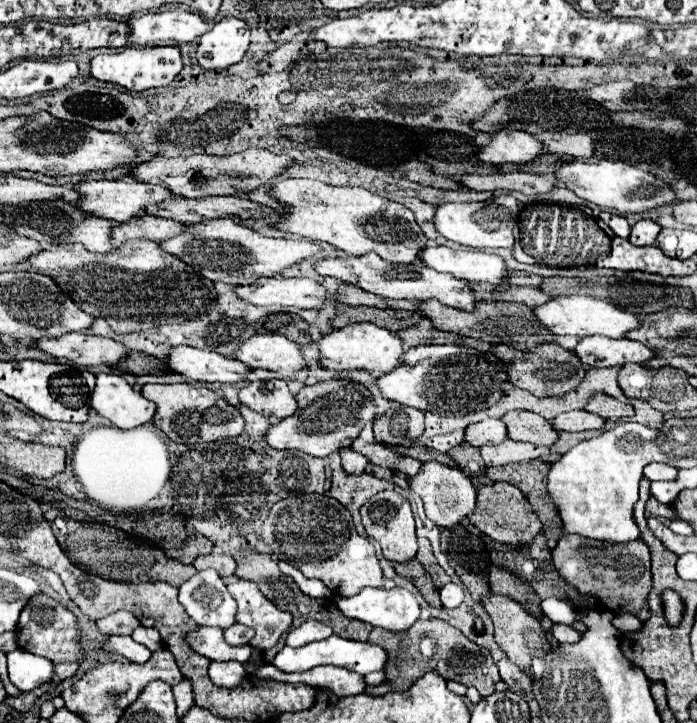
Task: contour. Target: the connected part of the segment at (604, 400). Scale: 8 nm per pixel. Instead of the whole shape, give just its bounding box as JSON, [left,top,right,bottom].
[584,394,634,420]

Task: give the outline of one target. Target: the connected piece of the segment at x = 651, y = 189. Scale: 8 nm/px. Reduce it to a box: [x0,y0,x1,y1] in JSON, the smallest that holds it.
[556,160,678,214]

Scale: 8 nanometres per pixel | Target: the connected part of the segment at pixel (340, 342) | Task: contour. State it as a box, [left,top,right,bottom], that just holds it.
[320,322,404,374]

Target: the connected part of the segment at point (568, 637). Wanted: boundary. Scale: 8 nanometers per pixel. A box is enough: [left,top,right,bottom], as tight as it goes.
[552,624,580,644]

